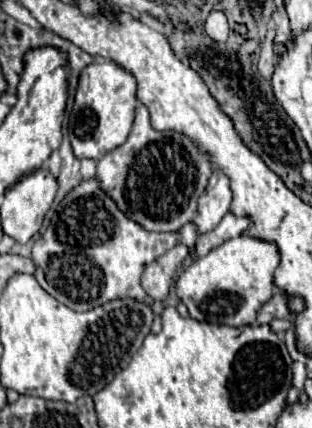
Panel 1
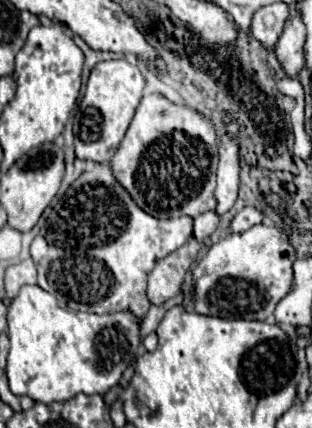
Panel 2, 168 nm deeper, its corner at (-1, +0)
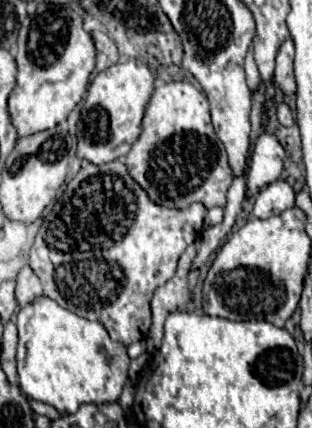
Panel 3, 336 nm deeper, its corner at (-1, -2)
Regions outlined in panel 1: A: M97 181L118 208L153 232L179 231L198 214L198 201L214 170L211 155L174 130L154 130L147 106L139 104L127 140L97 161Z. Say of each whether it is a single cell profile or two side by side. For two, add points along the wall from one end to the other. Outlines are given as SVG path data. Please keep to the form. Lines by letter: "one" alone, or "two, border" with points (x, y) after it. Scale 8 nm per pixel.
A: one

